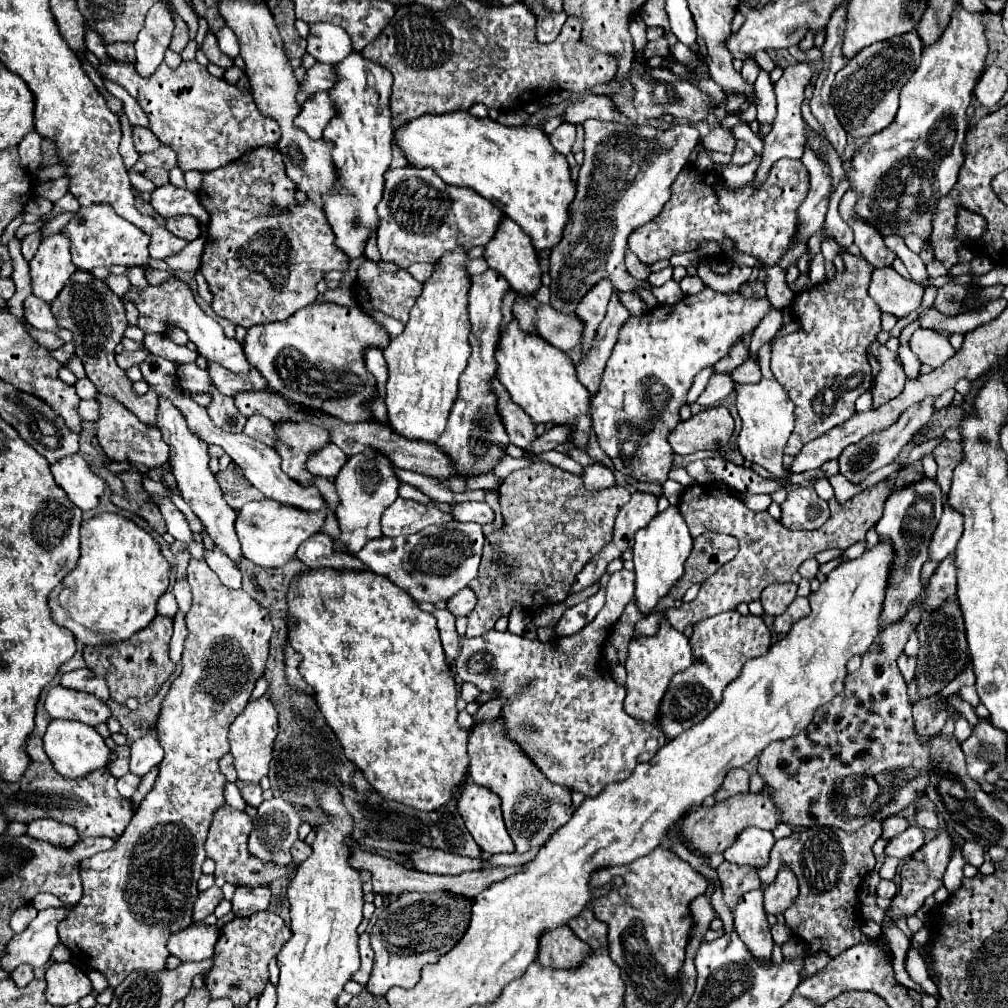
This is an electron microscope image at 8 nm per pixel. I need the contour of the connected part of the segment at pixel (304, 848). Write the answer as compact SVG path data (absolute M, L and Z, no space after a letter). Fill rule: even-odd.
M297 840L297 842L293 844L293 848L291 848L291 854L293 854L293 862L299 864L299 862L307 860L307 856L311 854L311 848L309 848L303 840Z

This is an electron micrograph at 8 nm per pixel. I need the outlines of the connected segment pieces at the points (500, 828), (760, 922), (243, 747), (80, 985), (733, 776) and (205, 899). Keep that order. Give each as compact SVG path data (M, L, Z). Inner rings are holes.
M469 782L459 792L457 810L483 852L497 854L515 850L515 844L503 824L501 802L493 792Z
M751 890L743 894L733 910L735 932L759 960L771 960L773 938L763 910L763 892Z
M265 694L257 700L251 700L245 706L245 710L235 718L229 730L229 744L231 744L231 754L235 758L239 780L257 784L263 776L267 776L277 730L279 730L279 722L277 722L275 704L271 704L271 696L265 696Z
M53 962L47 968L45 998L53 1006L67 1006L91 994L91 980L71 962Z
M733 768L725 780L723 780L723 786L719 788L719 792L715 794L715 800L717 802L723 802L735 794L741 794L741 792L747 792L749 790L749 774L743 770L743 768Z
M213 886L205 892L199 894L197 902L195 902L195 910L193 910L193 918L195 922L201 922L203 918L207 918L209 914L213 914L213 910L217 908L217 904L223 900L223 890Z

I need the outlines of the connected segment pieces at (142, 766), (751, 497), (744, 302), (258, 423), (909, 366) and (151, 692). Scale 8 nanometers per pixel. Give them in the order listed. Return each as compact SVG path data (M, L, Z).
M151 730L149 734L145 734L143 738L139 738L131 744L129 772L135 776L145 776L161 760L163 760L163 748L159 746L157 732Z
M743 494L741 498L751 510L767 510L767 506L773 502L769 494Z
M711 288L695 296L685 296L673 306L657 306L641 316L631 316L617 338L601 376L601 386L591 400L593 430L601 450L613 460L613 470L623 472L637 482L657 482L663 486L673 466L673 450L667 442L669 432L679 424L679 408L687 404L687 392L699 370L713 366L727 356L731 344L755 330L759 320L771 310L767 298L743 298L741 294L721 294Z
M251 416L247 418L247 424L245 424L245 434L263 442L265 446L273 448L277 444L277 430L275 430L275 424L269 420L269 418L263 418L263 416Z
M909 342L899 346L899 358L901 358L901 362L903 362L905 376L907 376L907 378L919 378L919 374L921 374L921 372L919 372L921 362L919 362L919 358L917 358L917 356L911 352Z
M159 614L147 628L139 630L125 642L85 646L83 658L87 662L87 668L91 668L95 674L107 680L111 700L125 702L127 698L135 698L137 702L145 704L159 692L159 686L167 682L175 672L175 664L169 658L171 634L173 634L173 620L169 616Z

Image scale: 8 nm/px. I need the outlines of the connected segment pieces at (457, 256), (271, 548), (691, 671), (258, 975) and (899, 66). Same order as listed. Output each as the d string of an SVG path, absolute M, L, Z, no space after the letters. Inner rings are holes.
M463 248L447 252L437 264L433 276L425 282L421 296L411 308L411 318L405 324L403 334L393 338L383 350L387 360L387 424L393 432L407 440L435 442L447 424L447 412L451 410L459 376L463 374L471 356L469 346L469 314L467 294L471 288L465 262L469 260Z
M263 498L259 502L245 504L245 512L239 512L235 528L239 534L243 556L247 560L265 568L279 568L295 556L297 548L307 538L311 538L319 532L319 528L323 528L323 512L303 512L301 508L291 508L271 498Z
M733 610L733 614L723 612L697 622L693 626L689 644L693 648L693 664L685 672L673 676L661 702L659 726L667 734L667 738L679 736L717 708L723 688L739 676L743 664L749 658L757 658L769 650L771 632L761 616L741 616L737 610Z
M271 910L255 912L249 918L235 918L225 924L215 946L215 966L203 976L211 996L229 996L235 1006L247 1006L247 1002L259 996L269 982L267 964L277 956L287 938L291 938L291 930L285 926L283 918Z
M907 32L901 36L893 36L891 40L871 44L847 62L847 66L835 76L831 88L831 104L849 136L871 138L895 120L899 106L899 90L919 66L921 52L923 42L917 32Z

